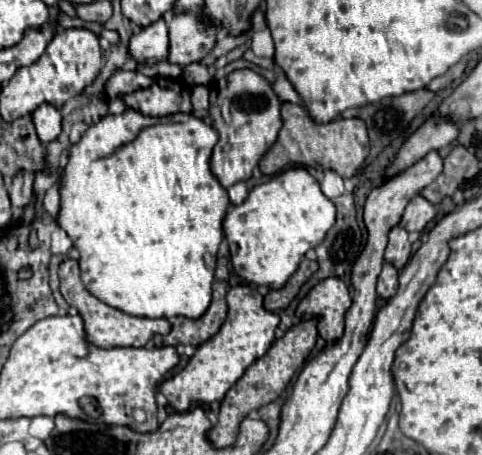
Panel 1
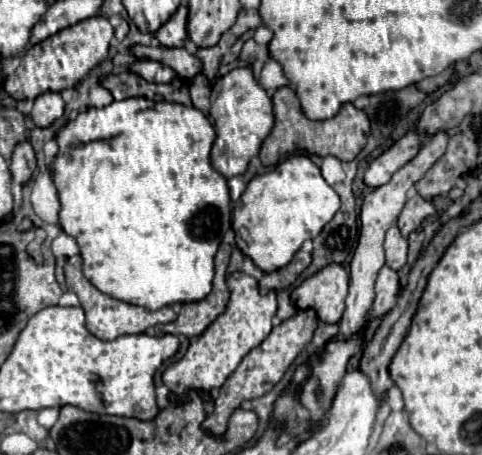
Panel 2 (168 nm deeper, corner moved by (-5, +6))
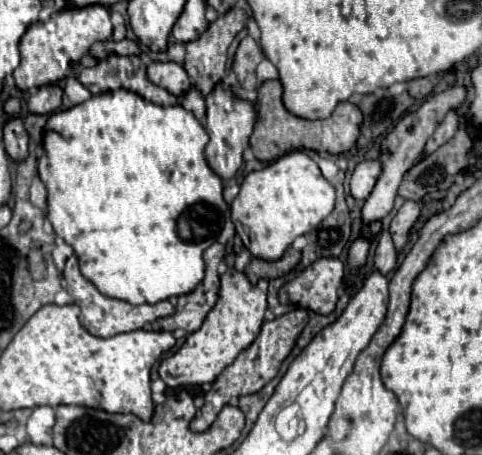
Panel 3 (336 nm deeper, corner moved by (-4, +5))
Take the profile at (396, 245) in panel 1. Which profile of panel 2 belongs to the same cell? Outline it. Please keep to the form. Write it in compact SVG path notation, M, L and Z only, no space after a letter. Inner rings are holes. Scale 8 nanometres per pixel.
M391 226L387 230L387 238L385 238L385 258L387 258L387 266L393 270L399 270L405 262L407 262L407 238L401 236L397 226Z

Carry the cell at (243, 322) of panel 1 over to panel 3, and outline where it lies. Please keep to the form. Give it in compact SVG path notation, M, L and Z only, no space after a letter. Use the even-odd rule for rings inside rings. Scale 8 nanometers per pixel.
M232 267L224 275L220 275L220 291L216 305L206 315L202 327L190 333L184 345L172 357L166 357L160 363L160 379L168 387L212 383L222 373L222 369L230 365L236 359L236 355L242 349L246 349L260 333L260 327L264 323L264 311L268 307L266 289L268 279L260 279L256 285L250 285L246 275Z

